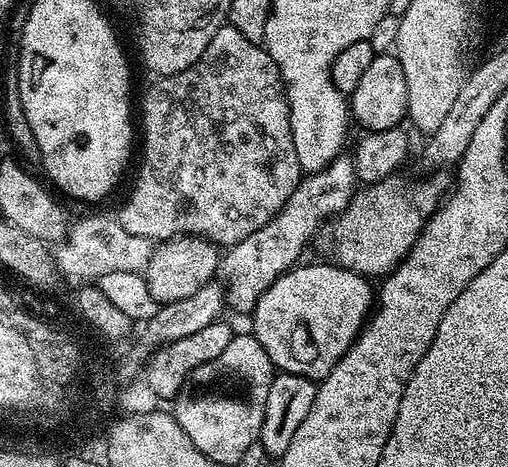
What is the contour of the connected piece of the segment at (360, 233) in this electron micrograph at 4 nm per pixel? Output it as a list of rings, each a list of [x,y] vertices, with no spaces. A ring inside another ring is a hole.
[[[394,175],[383,179],[374,185],[358,188],[349,201],[349,206],[343,212],[337,214],[333,225],[333,253],[336,264],[342,269],[349,269],[353,273],[359,273],[366,279],[380,278],[388,275],[404,261],[406,255],[413,250],[413,245],[421,237],[425,230],[425,224],[442,204],[447,193],[445,181],[441,177],[429,177],[418,185],[408,185],[400,181],[400,176]]]

